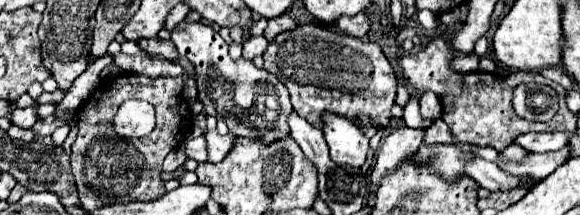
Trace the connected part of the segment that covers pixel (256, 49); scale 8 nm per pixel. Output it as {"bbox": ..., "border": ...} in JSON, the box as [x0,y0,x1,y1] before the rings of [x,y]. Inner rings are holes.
{"bbox":[243,37,269,61],"border":[[[249,37],[247,41],[243,41],[243,59],[251,61],[255,55],[263,55],[267,45],[269,43],[265,37]]]}

